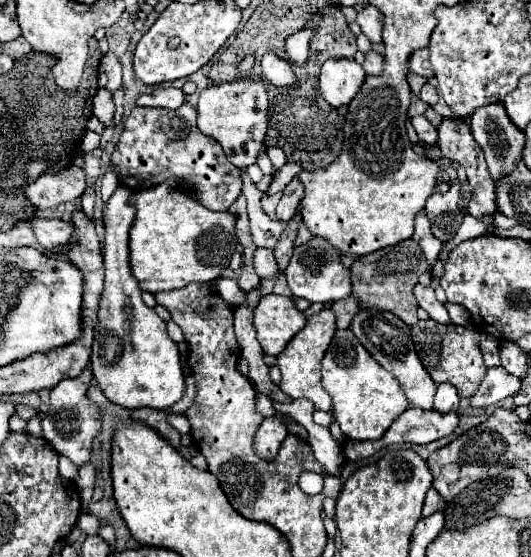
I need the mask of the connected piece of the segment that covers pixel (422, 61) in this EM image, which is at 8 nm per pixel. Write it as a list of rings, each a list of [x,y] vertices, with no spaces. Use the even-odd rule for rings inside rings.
[[[417,49],[409,57],[409,71],[423,75],[427,79],[433,77],[433,67],[429,65],[429,49]]]

